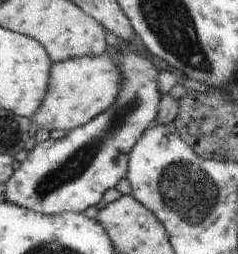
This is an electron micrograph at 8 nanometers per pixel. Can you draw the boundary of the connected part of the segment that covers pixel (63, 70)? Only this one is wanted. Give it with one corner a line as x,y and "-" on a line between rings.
110,48
96,57
79,57
53,63
49,71
48,91
36,113
30,116
30,122
38,129
69,132
111,107
121,84
121,74
116,65
118,54
116,49

